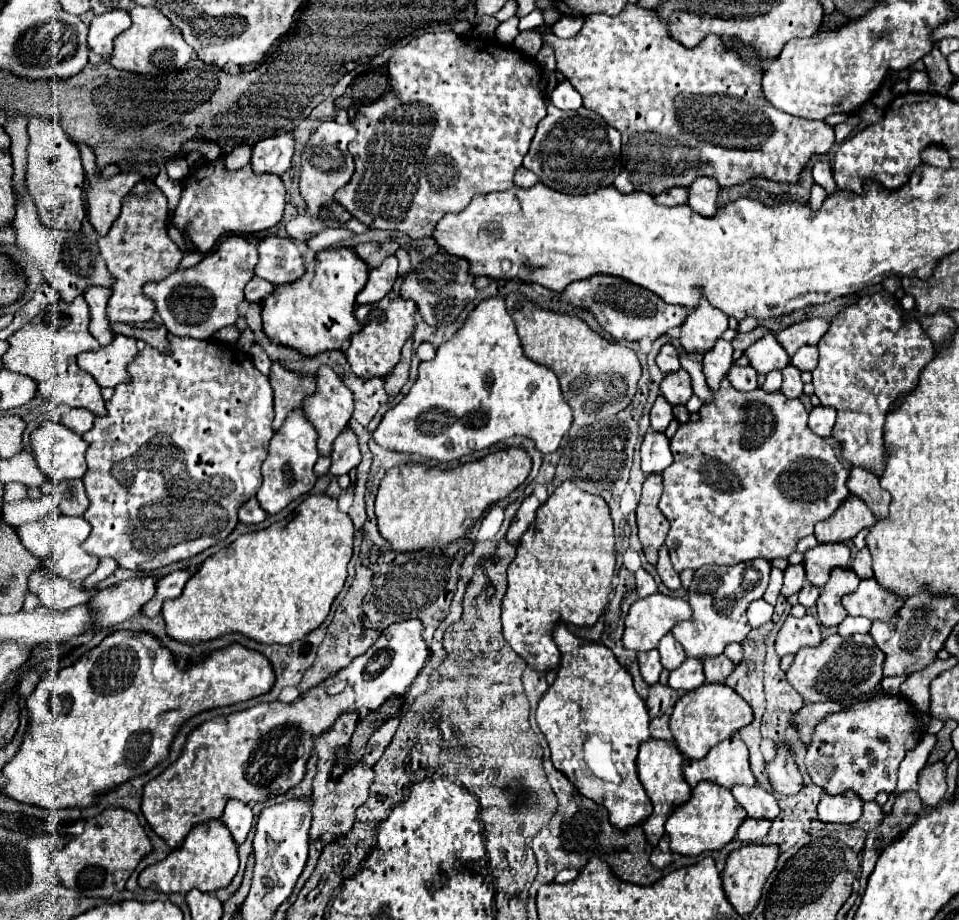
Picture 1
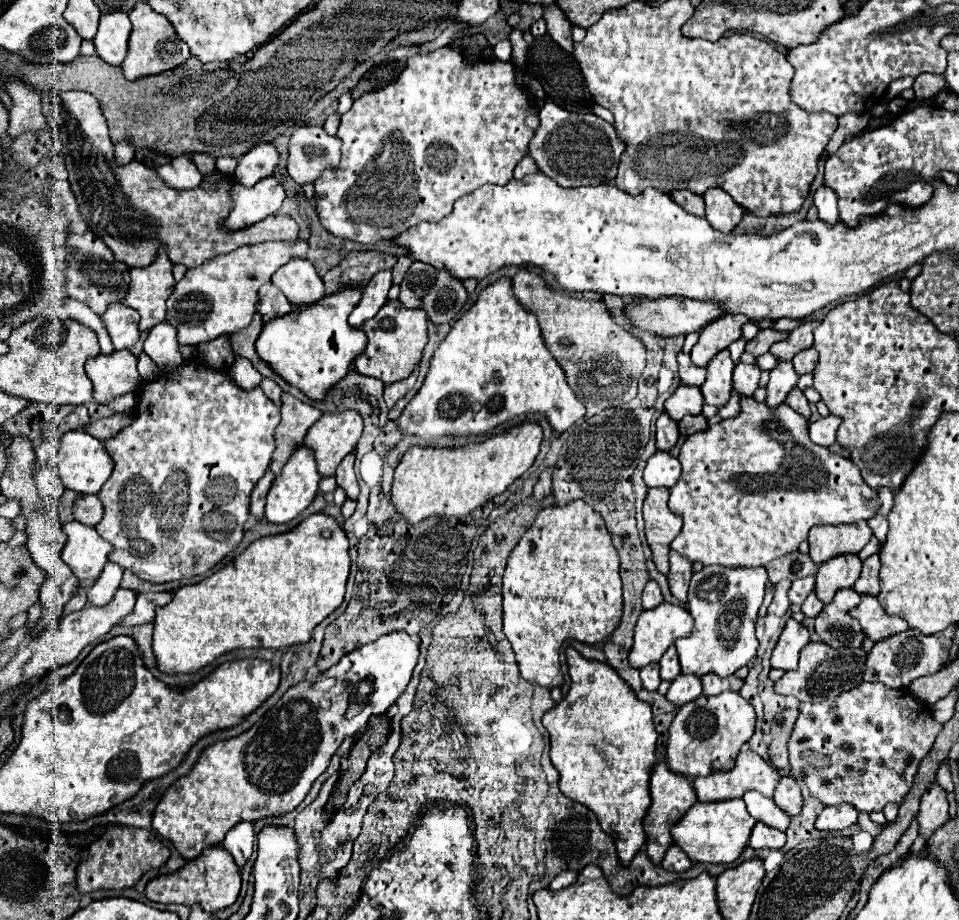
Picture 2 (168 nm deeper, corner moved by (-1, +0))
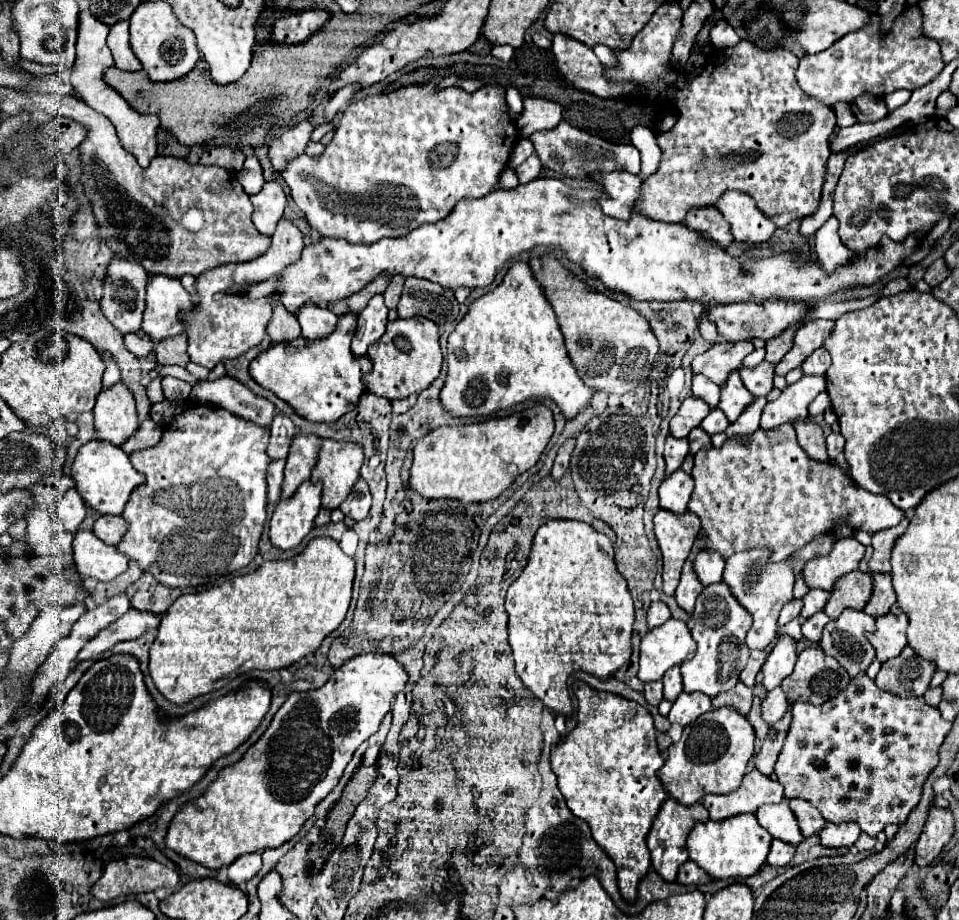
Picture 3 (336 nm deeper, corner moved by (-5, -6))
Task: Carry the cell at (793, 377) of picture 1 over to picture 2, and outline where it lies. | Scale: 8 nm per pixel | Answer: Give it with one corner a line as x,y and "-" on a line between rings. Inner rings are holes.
794,388
794,390
792,390
792,396
788,396
786,404
788,404
788,406
792,406
792,408
794,408
794,412
798,412
798,414
802,414
806,420
810,420
812,410
810,410
808,400
806,400
806,396
802,394
802,390
800,390
800,388

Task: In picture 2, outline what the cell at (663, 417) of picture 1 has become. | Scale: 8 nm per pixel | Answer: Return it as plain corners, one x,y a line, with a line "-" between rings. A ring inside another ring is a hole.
662,414
656,420
656,448
660,452
670,452
680,438
678,424
674,420
668,420
668,414

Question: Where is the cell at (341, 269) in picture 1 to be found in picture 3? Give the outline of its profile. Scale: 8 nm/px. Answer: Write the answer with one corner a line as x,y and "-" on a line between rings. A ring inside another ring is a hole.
342,314
326,338
308,340
300,336
286,344
272,344
252,360
250,374
258,384
286,400
300,416
314,422
334,422
356,406
364,392
362,376
372,370
370,356
354,358
350,350
354,330
356,314

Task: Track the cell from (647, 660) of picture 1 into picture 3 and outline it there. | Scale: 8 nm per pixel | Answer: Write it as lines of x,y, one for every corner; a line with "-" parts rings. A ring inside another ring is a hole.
656,680
656,682
644,684
644,698
648,700
648,704
658,706
660,700
662,700
662,682

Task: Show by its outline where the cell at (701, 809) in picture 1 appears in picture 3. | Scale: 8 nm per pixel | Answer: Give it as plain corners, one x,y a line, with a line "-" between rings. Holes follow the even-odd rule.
738,814
736,818
726,818
724,822
698,822
688,836
688,856
712,878
748,878
756,874
768,856
772,836
758,824
754,814

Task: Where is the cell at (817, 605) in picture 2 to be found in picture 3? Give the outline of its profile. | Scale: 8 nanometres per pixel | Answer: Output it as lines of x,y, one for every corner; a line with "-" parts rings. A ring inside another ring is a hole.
820,610
820,614
814,614
812,618
804,620
802,622
802,632
808,640
812,642
820,642
820,634
822,634
822,628
830,622
830,618

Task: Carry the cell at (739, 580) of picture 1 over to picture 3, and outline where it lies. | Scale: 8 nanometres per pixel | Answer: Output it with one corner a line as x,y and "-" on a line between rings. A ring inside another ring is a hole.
724,582
706,586
696,600
696,610
690,620
690,632
698,644
698,650
692,660
682,662
680,666
684,690
704,692
710,698
730,690
740,680
740,672
744,670
750,656
748,646
744,646
750,626
752,614
748,614
748,610
744,610
740,602
736,602
736,596
732,594
732,590
728,590
728,586
724,586

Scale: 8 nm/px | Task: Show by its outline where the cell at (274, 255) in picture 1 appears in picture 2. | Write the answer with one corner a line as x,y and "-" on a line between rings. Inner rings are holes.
296,258
284,264
284,268
280,268
272,276
272,284
278,286
286,294
288,302
298,310
316,304
326,294
322,278
316,274
314,266
304,258

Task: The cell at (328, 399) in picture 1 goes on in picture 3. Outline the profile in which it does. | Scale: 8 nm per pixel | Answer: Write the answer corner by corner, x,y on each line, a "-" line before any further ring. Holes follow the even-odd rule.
332,438
322,440
318,462
312,468
312,482
322,480
322,506
338,508
340,502
350,494
356,478
360,476
364,454
354,442
336,442

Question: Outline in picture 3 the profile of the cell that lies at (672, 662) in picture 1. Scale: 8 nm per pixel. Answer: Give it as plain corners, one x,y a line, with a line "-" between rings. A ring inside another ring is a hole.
674,666
672,670
668,670
668,674
664,674
662,682
664,682
664,698
670,700
670,702
674,702
678,698
678,694
682,692
680,666

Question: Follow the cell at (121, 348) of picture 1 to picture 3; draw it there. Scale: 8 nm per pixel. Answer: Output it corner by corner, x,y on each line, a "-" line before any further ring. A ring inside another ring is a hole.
116,382
110,388
102,388
96,394
94,406
94,426
100,432
102,440
120,446
128,436
138,428
136,408
132,392
122,382

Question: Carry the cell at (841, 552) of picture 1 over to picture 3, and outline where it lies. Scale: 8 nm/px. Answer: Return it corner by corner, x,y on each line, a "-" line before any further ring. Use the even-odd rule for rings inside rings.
864,572
846,574
836,584
836,590
830,590
830,598
824,606
824,612
834,620
844,608
862,610
872,592
872,578

